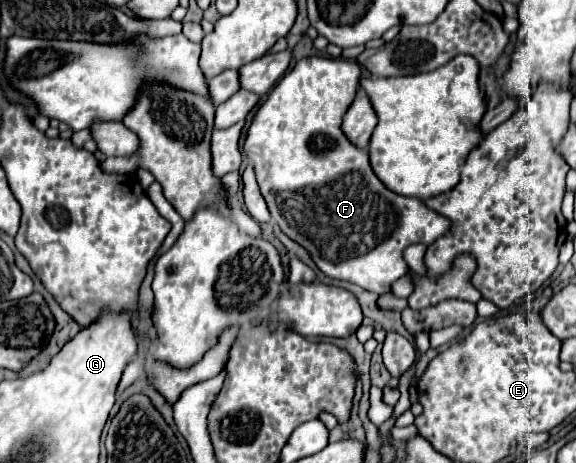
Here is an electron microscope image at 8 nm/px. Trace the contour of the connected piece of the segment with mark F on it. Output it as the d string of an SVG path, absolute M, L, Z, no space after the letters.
M312 56L296 62L274 86L250 122L244 154L254 162L254 172L274 222L290 240L308 250L326 276L358 284L376 294L386 294L392 290L394 280L410 272L404 250L414 242L434 242L448 232L448 220L426 208L424 202L388 190L372 172L368 150L356 148L344 136L342 118L356 98L358 86L360 66L354 60Z

